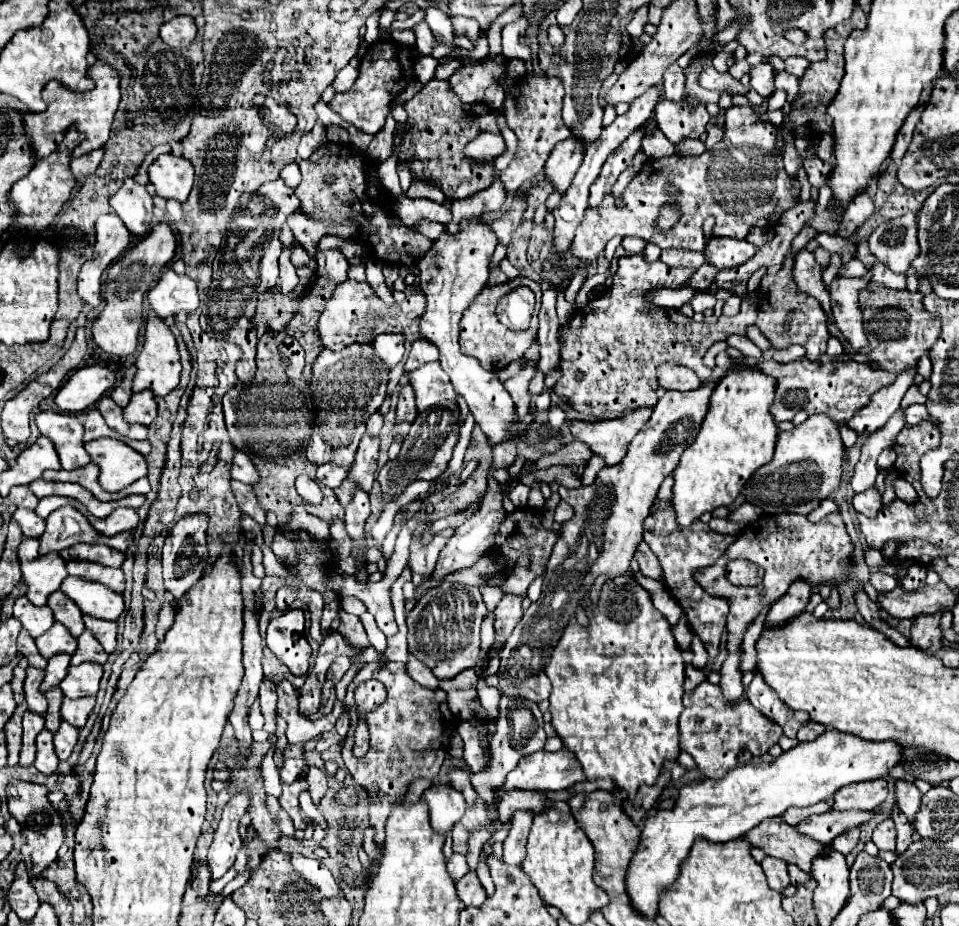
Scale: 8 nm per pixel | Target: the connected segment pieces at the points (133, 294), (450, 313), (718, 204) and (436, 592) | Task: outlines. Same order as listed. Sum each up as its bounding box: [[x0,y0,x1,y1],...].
[[93,224,177,356],[419,220,535,446],[573,106,801,260],[407,582,487,680]]

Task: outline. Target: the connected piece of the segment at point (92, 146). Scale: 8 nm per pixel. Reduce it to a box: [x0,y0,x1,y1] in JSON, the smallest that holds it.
[23,60,121,158]

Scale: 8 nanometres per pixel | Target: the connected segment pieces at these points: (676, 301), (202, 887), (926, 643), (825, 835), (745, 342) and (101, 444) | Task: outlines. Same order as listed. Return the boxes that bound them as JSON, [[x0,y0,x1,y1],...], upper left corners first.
[[647,288,695,310],[191,865,211,898],[911,614,943,652],[797,810,875,844],[727,334,763,358],[85,438,147,492]]

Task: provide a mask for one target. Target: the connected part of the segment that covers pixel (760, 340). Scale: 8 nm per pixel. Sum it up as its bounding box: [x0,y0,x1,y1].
[747,326,773,352]

